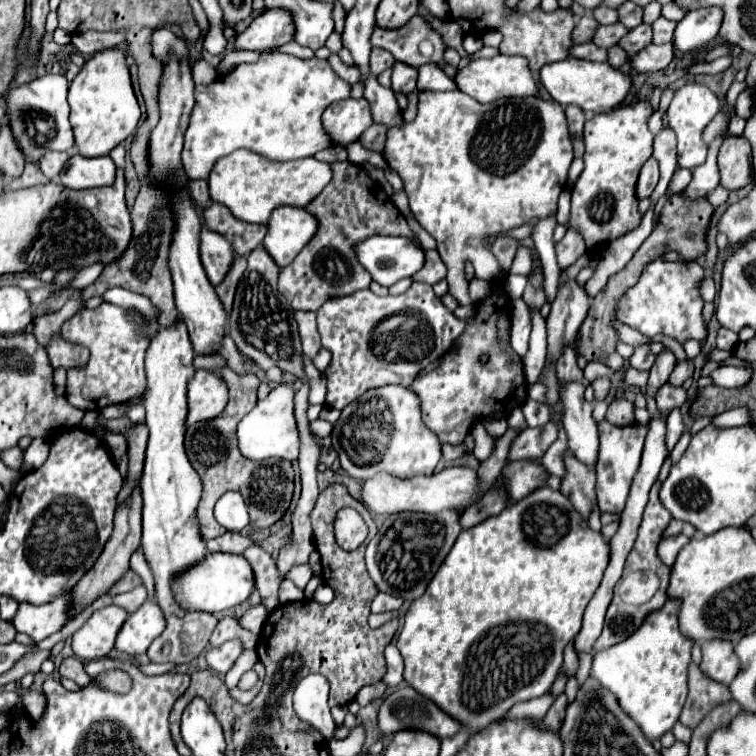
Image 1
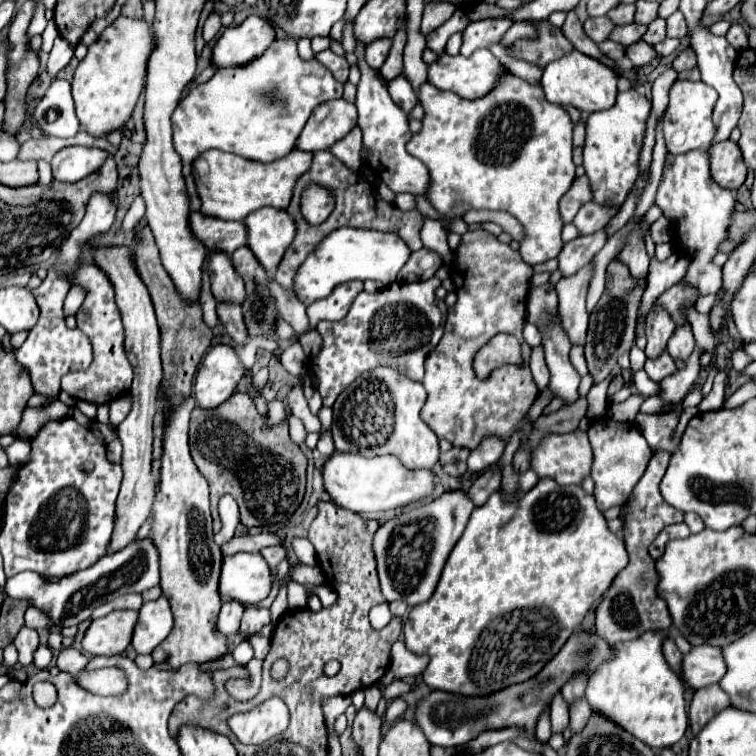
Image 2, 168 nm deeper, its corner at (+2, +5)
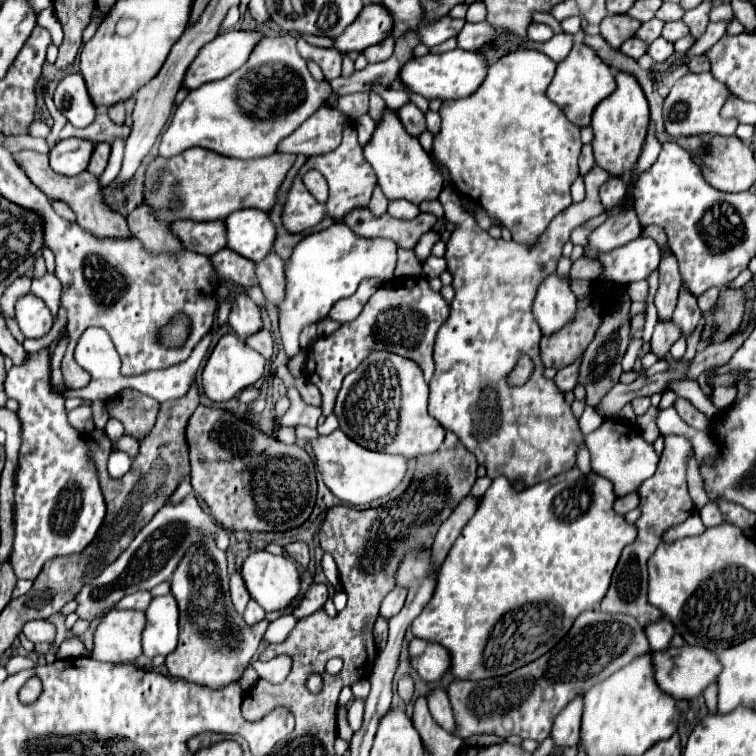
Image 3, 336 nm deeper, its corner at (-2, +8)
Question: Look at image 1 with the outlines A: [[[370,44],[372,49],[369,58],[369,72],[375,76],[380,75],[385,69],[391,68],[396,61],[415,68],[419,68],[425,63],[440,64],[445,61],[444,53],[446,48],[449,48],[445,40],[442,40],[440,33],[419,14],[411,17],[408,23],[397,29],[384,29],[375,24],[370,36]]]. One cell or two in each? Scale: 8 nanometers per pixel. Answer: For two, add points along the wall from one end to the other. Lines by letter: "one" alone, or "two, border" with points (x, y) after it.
A: two, border (372, 48), (374, 46), (384, 48), (396, 60)

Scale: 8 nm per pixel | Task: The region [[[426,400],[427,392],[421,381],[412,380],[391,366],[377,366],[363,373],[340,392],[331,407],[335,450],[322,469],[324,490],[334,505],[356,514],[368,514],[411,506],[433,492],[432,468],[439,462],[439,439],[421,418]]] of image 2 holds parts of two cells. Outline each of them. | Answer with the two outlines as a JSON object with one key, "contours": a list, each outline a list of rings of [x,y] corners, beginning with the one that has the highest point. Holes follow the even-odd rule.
{"contours":[[[[377,366],[363,373],[340,392],[331,407],[335,450],[364,457],[393,455],[406,468],[431,470],[439,462],[439,439],[421,418],[426,400],[421,381],[412,380],[391,366]]],[[[334,450],[325,462],[322,469],[323,486],[330,495],[330,501],[339,508],[356,514],[411,506],[429,496],[435,487],[432,469],[406,468],[401,460],[393,455],[364,457],[356,453],[341,453],[341,450]]]]}

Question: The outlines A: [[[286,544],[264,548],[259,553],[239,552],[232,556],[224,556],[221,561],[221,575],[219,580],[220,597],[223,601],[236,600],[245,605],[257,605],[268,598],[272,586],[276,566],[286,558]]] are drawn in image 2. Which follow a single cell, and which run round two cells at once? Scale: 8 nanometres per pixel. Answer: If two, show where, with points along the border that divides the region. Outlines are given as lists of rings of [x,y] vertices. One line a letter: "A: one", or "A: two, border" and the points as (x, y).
A: two, border (259, 552), (267, 563), (273, 573)

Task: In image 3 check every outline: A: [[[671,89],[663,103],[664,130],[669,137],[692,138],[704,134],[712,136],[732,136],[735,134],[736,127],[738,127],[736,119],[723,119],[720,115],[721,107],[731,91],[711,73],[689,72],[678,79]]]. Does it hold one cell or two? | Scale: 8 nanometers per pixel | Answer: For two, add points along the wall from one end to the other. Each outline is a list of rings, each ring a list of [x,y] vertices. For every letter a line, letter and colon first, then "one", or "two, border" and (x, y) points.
A: one

